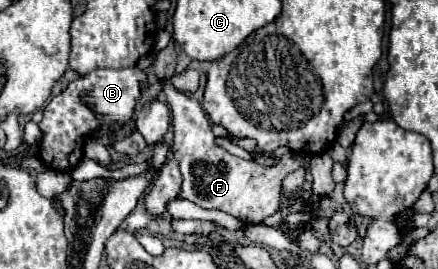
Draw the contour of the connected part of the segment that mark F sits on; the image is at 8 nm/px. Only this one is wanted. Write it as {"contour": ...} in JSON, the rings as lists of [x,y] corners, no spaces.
{"contour":[[[164,77],[160,81],[162,91],[172,109],[172,127],[174,127],[172,157],[178,161],[182,173],[182,187],[178,199],[192,201],[202,209],[224,211],[240,219],[242,223],[258,223],[268,215],[272,215],[280,207],[282,179],[288,173],[296,171],[300,165],[308,165],[310,159],[298,153],[286,153],[282,155],[282,161],[276,167],[262,167],[256,161],[248,161],[228,153],[216,143],[216,135],[212,133],[210,121],[200,103],[178,91],[170,83],[170,77]]]}

